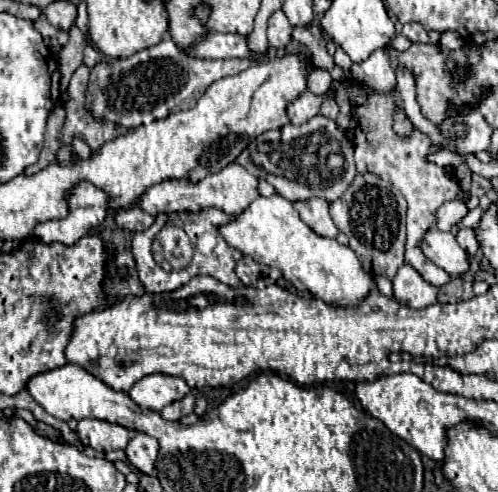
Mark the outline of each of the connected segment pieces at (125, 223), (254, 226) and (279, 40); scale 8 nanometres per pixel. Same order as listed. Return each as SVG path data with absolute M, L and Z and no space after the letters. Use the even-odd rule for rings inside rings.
M130 207L130 209L118 209L114 213L114 221L130 231L144 231L154 223L154 217L142 211L142 207Z
M278 193L272 197L260 195L250 207L236 215L236 219L224 223L218 231L230 247L262 265L280 269L296 289L308 289L326 303L338 303L344 307L358 305L374 289L374 279L362 269L356 253L350 247L340 245L336 239L318 237L304 221L300 221L294 205Z
M284 11L272 13L268 19L268 45L274 49L284 49L292 39L292 25L288 23Z

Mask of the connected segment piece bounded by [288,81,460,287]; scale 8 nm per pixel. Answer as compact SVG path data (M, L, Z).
M332 81L330 89L324 95L314 95L314 93L310 93L310 89L302 91L302 95L298 95L298 99L294 99L288 105L290 123L294 123L294 125L306 123L310 117L320 113L320 107L326 99L334 99L340 107L336 123L354 145L354 159L356 159L358 173L368 171L368 173L378 175L380 179L390 181L394 187L398 187L402 191L402 195L408 201L408 217L406 217L408 239L406 239L406 257L404 257L406 263L412 265L428 283L442 287L444 283L450 281L450 275L446 271L442 271L440 267L436 267L434 263L430 263L430 259L426 259L426 255L420 249L422 235L426 235L426 231L436 225L436 215L434 215L436 209L444 201L460 197L460 187L458 187L456 179L452 179L444 167L438 167L426 159L428 155L436 153L438 147L432 145L430 137L426 133L422 133L420 129L412 129L408 133L408 137L396 135L396 131L392 129L394 111L398 107L402 107L398 89L394 89L394 95L382 95L382 93L374 91L372 87L352 83L352 81Z

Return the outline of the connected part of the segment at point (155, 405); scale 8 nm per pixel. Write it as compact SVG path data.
M156 373L156 375L146 375L144 379L140 379L128 391L128 395L132 397L132 401L136 401L144 409L162 411L162 407L186 397L190 391L192 389L182 377Z

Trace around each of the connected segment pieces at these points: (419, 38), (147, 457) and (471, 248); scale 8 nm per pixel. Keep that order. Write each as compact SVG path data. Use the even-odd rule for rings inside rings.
M406 23L402 27L402 35L408 37L412 43L428 43L428 33L420 23Z
M136 433L128 447L126 447L126 457L132 467L136 467L144 475L152 475L154 463L158 457L158 441L146 433Z
M468 227L458 229L456 241L458 241L458 245L460 245L468 255L476 255L476 251L478 251L478 239L476 239L476 235L474 235L474 229L468 229Z

